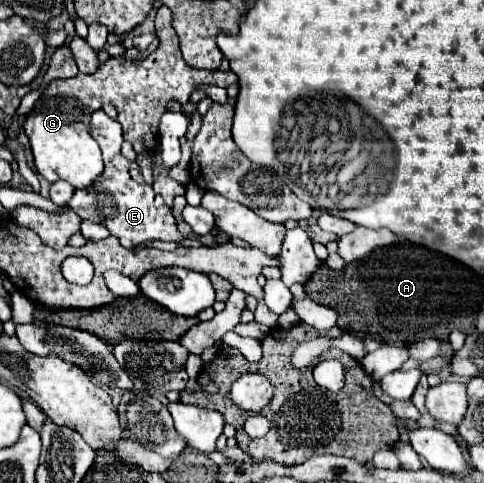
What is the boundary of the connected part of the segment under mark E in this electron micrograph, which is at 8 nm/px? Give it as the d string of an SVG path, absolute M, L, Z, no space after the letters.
M94 110L90 118L90 136L100 144L106 168L88 188L74 190L74 196L70 198L68 206L82 220L104 224L110 230L110 234L120 240L124 248L134 248L148 240L166 240L166 242L182 240L184 236L176 228L174 214L164 204L162 196L154 194L152 186L144 182L140 166L134 160L128 160L120 154L120 146L122 146L120 122L106 116L104 110Z

